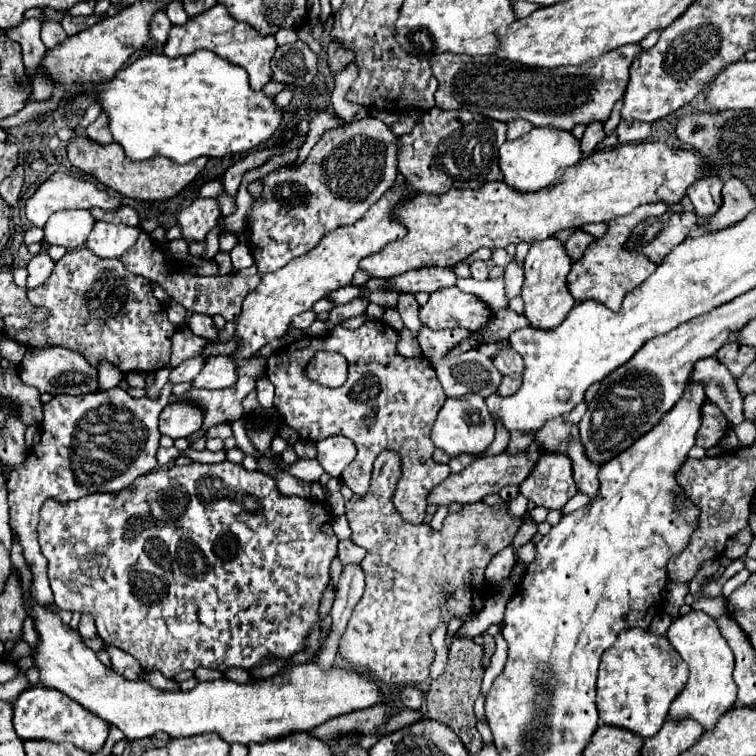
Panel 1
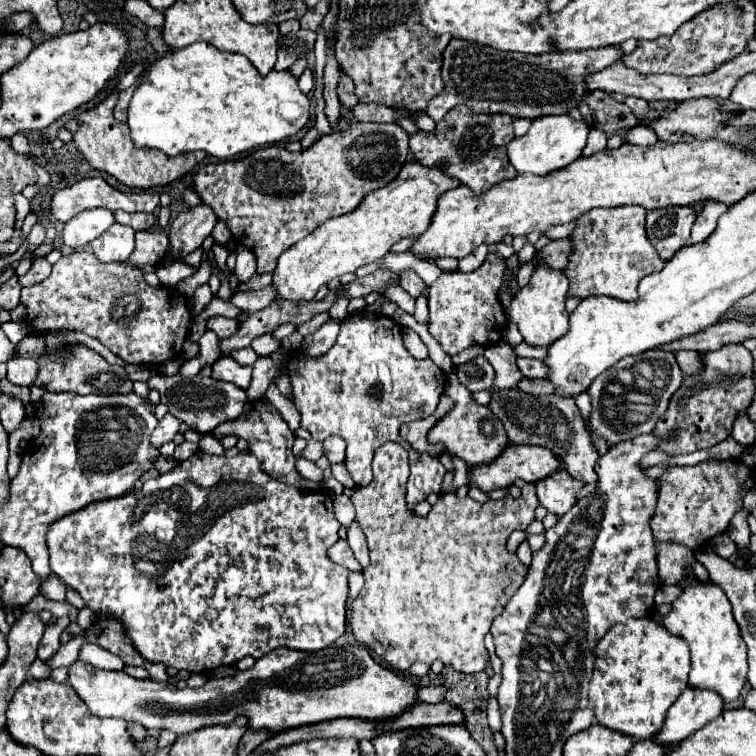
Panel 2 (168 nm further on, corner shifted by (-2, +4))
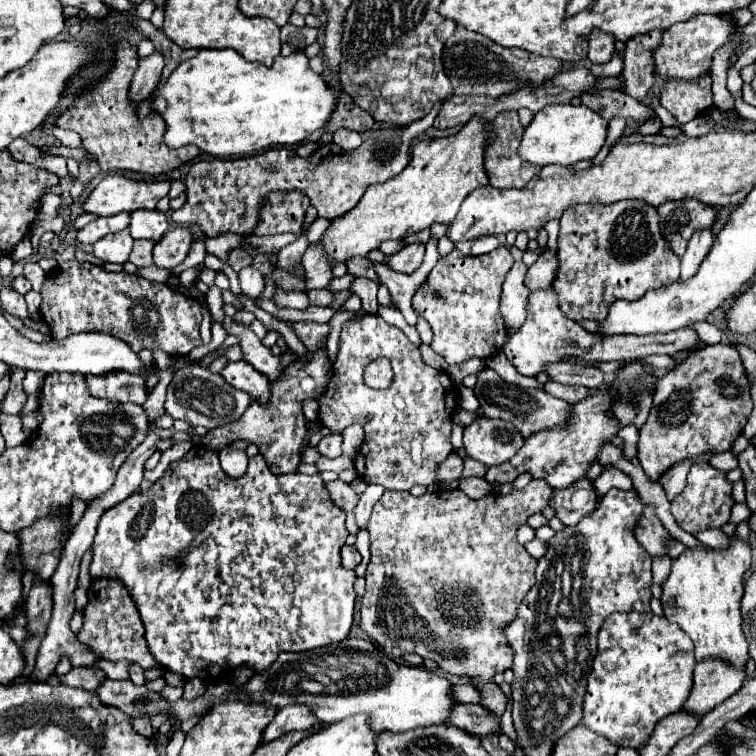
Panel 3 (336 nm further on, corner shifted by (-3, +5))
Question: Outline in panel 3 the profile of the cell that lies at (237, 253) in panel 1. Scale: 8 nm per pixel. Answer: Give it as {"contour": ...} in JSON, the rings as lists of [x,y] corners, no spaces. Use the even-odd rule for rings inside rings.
{"contour":[[[244,267],[244,269],[240,269],[238,277],[240,277],[240,287],[242,287],[244,295],[256,299],[262,293],[262,289],[264,289],[264,277],[262,277],[262,273],[258,269]]]}

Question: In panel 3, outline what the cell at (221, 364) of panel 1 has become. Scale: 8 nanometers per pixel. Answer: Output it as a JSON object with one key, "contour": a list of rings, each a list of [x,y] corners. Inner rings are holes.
{"contour":[[[234,361],[228,363],[220,375],[226,379],[226,383],[230,383],[232,387],[246,391],[252,399],[256,399],[258,403],[266,403],[270,397],[270,389],[268,389],[268,377],[260,375],[260,371],[256,371],[254,367],[250,367],[244,361]]]}

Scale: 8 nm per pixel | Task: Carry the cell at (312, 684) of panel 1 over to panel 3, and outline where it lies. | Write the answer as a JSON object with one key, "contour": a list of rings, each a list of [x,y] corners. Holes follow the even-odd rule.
{"contour":[[[344,639],[342,643],[304,653],[280,653],[270,669],[256,671],[244,685],[238,687],[226,681],[208,685],[206,693],[196,699],[180,697],[178,701],[170,703],[160,693],[150,691],[146,685],[134,685],[130,679],[104,679],[94,693],[104,705],[116,707],[130,717],[152,717],[164,713],[178,723],[190,717],[202,717],[226,701],[240,699],[246,705],[262,703],[276,709],[298,703],[310,707],[312,715],[324,725],[338,723],[358,713],[366,713],[370,717],[368,725],[374,733],[402,733],[416,727],[446,723],[450,707],[454,705],[454,699],[450,697],[450,681],[446,681],[440,673],[412,667],[404,661],[394,661],[366,639]]]}

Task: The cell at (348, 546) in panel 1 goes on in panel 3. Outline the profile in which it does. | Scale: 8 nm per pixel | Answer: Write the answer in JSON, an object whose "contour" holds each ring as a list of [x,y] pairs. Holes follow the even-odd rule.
{"contour":[[[344,545],[340,555],[342,555],[342,567],[346,567],[346,569],[356,569],[360,565],[360,561],[362,561],[360,553],[352,545]]]}

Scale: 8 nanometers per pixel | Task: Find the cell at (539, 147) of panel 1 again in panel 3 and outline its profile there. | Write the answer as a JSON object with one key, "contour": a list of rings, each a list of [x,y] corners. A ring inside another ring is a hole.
{"contour":[[[548,105],[538,111],[528,129],[524,129],[518,155],[534,167],[544,167],[548,163],[574,165],[582,159],[594,159],[604,145],[606,127],[608,123],[598,119],[598,115],[584,105]]]}

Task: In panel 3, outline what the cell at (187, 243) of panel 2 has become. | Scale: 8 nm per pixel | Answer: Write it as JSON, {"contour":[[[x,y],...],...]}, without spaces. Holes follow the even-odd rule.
{"contour":[[[178,225],[178,227],[170,229],[154,247],[154,263],[158,267],[166,267],[166,269],[180,265],[186,259],[188,251],[192,247],[192,241],[194,241],[194,237],[188,227]]]}

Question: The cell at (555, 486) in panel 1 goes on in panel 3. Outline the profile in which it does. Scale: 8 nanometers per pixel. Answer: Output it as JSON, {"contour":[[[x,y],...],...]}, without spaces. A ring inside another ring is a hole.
{"contour":[[[580,479],[566,489],[554,489],[550,507],[556,511],[556,517],[566,525],[576,525],[584,515],[594,511],[596,493],[588,479]]]}

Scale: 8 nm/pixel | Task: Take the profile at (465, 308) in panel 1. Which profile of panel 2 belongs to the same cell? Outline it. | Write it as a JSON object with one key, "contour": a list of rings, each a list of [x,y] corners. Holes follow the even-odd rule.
{"contour":[[[491,252],[477,270],[467,274],[449,270],[429,286],[429,334],[449,356],[459,354],[473,344],[493,346],[503,338],[507,316],[503,304],[499,302],[499,286],[503,284],[505,270],[505,260]]]}

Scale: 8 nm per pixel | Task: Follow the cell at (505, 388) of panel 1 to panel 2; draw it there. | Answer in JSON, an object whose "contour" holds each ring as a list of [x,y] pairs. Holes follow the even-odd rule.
{"contour":[[[523,378],[517,388],[523,392],[529,392],[529,394],[537,394],[537,396],[555,392],[555,384],[551,384],[549,380],[531,380],[531,378]]]}

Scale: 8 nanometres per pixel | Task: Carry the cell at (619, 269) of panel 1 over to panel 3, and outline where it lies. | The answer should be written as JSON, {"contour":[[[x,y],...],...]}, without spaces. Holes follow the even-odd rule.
{"contour":[[[620,201],[612,205],[580,205],[564,211],[560,219],[558,235],[558,275],[552,289],[558,293],[560,311],[572,319],[594,319],[600,321],[608,313],[608,303],[616,299],[636,301],[648,289],[668,285],[680,277],[680,259],[672,253],[664,237],[660,235],[656,209],[644,201]]]}

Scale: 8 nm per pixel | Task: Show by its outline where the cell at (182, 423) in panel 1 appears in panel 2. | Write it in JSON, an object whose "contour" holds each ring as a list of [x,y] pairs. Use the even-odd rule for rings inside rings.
{"contour":[[[167,414],[163,420],[159,420],[155,432],[151,434],[151,444],[155,444],[155,448],[161,448],[165,442],[171,442],[173,436],[179,430],[179,420],[171,414]]]}

